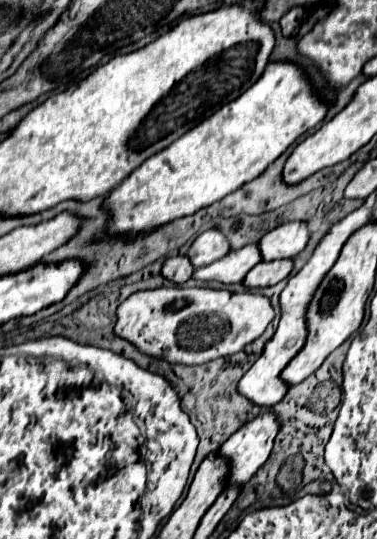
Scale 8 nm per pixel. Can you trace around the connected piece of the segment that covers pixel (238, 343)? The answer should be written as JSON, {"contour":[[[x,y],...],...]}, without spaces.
{"contour":[[[158,287],[152,291],[138,291],[118,307],[118,323],[114,331],[118,337],[132,341],[132,345],[136,345],[142,353],[148,353],[152,357],[166,359],[170,363],[202,365],[212,359],[238,353],[248,343],[258,339],[272,319],[274,309],[270,305],[270,299],[258,293],[230,293],[228,289],[210,287]]]}

